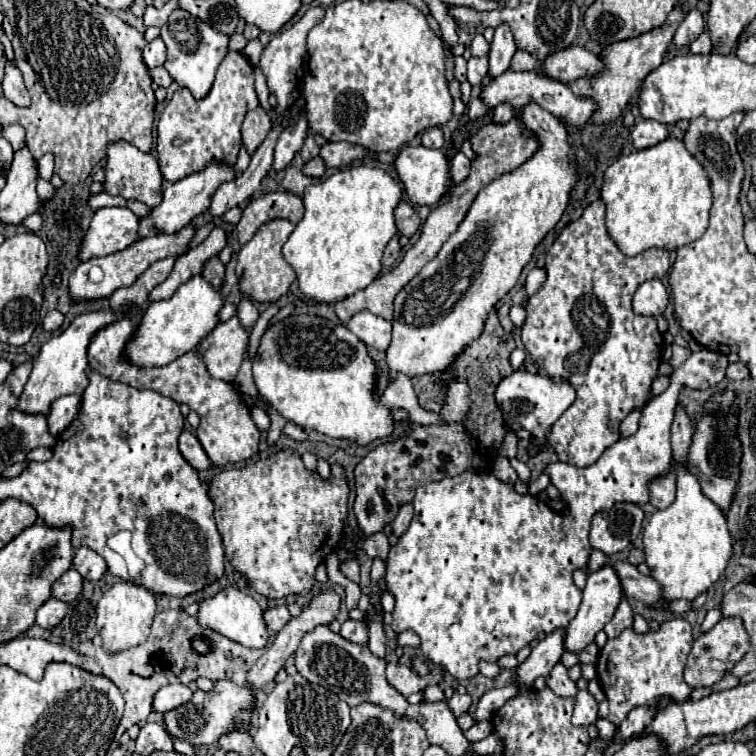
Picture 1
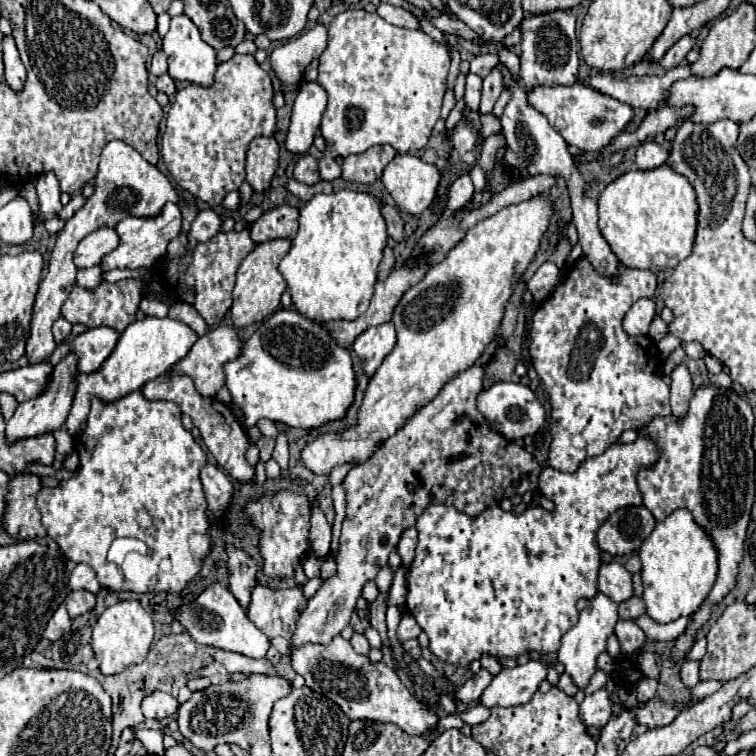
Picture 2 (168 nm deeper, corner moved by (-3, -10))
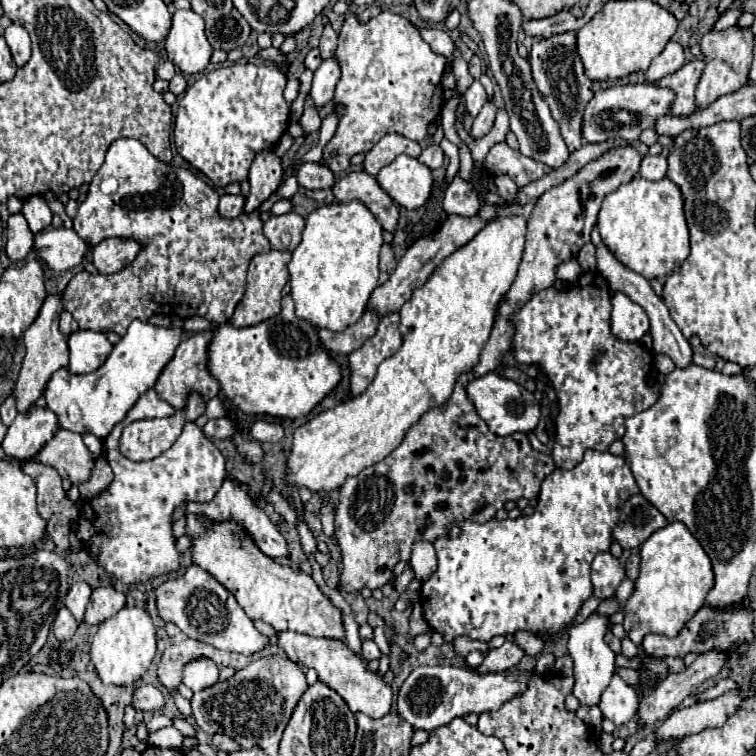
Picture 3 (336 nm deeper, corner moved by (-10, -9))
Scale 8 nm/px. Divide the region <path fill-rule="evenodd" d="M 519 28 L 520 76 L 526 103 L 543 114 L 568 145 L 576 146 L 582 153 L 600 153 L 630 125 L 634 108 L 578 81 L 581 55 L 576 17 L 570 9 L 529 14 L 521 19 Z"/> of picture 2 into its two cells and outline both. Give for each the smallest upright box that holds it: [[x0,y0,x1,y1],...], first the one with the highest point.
[[520,9,580,88],[524,81,634,153]]

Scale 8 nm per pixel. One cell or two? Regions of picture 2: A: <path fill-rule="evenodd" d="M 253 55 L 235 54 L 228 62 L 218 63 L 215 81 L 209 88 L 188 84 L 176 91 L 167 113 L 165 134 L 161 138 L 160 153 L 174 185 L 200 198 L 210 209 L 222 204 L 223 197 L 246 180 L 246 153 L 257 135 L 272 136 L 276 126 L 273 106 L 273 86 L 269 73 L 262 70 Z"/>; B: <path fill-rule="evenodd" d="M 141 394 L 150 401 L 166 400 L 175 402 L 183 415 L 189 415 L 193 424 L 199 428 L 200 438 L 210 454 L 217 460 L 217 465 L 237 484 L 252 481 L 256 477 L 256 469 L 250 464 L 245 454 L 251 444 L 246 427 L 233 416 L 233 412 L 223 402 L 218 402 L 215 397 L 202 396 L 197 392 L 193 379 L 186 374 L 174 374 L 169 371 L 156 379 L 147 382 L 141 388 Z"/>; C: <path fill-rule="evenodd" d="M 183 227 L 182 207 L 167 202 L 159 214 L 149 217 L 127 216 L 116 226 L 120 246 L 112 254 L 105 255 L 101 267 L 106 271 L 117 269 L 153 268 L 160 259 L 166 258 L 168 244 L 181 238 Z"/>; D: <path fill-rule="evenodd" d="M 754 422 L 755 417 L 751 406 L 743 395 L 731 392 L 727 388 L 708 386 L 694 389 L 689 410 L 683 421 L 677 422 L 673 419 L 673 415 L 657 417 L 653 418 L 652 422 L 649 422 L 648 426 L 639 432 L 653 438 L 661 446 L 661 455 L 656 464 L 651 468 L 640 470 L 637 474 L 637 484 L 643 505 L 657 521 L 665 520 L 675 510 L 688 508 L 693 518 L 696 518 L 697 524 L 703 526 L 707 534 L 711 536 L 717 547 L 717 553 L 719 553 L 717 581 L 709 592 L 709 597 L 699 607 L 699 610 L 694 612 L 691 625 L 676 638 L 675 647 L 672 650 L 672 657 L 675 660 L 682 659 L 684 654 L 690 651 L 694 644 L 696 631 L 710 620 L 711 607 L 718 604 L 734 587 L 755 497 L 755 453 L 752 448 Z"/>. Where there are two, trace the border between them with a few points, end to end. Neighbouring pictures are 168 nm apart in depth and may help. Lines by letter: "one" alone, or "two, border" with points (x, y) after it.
A: one
B: one
C: one
D: one

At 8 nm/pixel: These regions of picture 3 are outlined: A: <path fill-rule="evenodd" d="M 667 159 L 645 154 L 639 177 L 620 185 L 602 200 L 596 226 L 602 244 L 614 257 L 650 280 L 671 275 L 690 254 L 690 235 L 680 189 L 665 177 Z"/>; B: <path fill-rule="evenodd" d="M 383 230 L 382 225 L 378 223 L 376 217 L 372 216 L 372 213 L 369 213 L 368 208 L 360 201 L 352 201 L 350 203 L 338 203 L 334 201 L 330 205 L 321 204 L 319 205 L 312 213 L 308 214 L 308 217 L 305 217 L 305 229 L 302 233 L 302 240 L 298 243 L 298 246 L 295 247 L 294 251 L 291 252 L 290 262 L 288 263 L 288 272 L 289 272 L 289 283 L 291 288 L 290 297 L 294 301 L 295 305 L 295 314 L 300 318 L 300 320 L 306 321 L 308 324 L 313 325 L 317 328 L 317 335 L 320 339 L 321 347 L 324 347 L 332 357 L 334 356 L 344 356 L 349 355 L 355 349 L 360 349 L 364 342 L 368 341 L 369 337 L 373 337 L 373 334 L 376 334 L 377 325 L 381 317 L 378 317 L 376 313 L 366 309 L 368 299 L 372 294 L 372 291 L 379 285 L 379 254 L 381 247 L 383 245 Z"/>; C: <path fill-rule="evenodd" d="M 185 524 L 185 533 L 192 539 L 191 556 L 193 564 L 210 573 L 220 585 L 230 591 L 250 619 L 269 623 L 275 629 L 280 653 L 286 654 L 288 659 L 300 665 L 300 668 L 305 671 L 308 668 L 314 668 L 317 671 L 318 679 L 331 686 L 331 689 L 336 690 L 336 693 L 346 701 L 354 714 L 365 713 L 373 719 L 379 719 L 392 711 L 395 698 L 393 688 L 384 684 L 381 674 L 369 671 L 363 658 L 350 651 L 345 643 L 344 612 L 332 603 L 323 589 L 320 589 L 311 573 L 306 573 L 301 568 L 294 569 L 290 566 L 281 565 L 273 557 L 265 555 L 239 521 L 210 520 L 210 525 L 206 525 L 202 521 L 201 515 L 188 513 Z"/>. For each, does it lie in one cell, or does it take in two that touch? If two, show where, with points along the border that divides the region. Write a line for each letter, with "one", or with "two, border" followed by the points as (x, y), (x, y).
A: two, border (639, 176), (647, 180), (658, 180), (664, 176)
B: two, border (367, 310), (357, 320), (342, 330), (334, 331), (327, 327), (317, 328)
C: two, border (277, 632), (279, 630), (294, 630), (313, 636), (337, 638), (344, 642)

